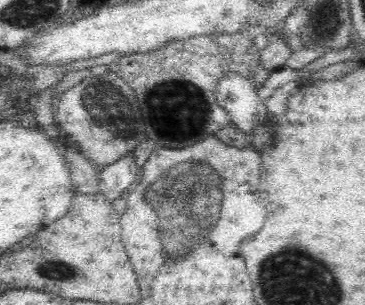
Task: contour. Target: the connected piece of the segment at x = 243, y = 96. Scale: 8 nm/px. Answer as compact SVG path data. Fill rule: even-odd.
M227 72L217 84L217 103L231 115L233 124L239 130L251 136L253 129L263 122L259 114L259 98L257 90L263 87L253 87L253 79L245 78L236 72Z

